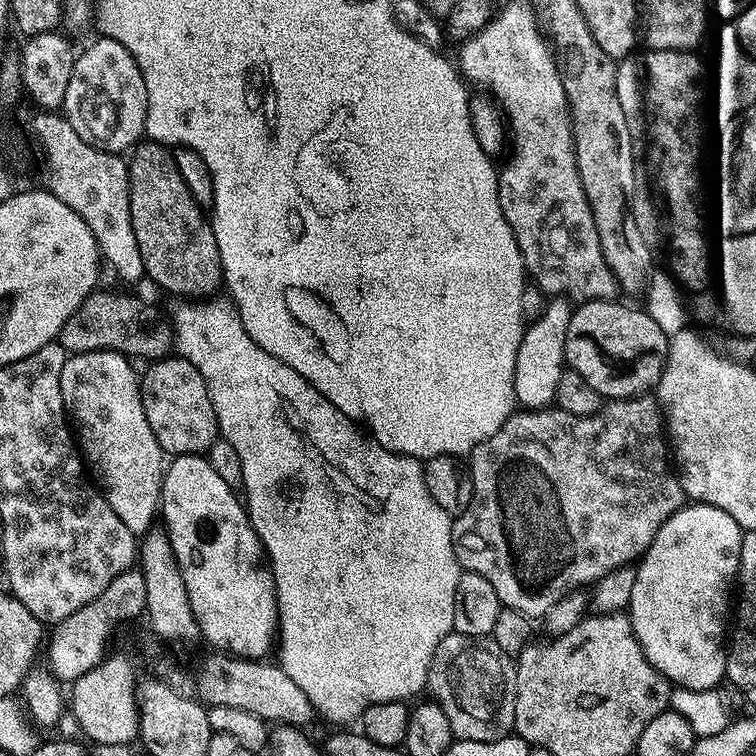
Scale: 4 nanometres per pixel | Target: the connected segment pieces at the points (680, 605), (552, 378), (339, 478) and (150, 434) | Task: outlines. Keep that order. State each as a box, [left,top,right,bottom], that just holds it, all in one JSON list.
[[627,502,744,690],[514,298,573,410],[174,302,462,726],[62,352,166,538]]

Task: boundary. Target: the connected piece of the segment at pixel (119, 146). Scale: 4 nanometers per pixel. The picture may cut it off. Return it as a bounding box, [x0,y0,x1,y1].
[62,35,148,154]

